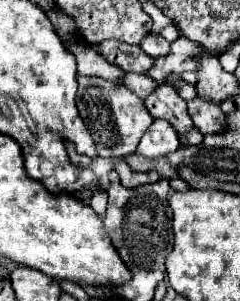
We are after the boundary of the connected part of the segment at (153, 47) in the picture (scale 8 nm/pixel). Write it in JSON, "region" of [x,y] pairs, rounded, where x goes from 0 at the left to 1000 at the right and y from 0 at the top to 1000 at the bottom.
{"region":[[[617,116],[608,136],[583,143],[583,156],[600,163],[600,176],[617,176],[625,189],[683,189],[708,169],[708,136],[692,136],[683,123],[650,123],[650,116]]]}

